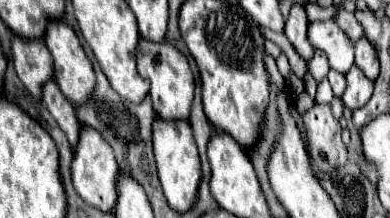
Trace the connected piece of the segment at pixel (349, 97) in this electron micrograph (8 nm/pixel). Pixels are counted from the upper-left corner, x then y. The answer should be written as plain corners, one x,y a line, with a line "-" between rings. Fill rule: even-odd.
351,68
347,72
347,90
343,94
343,102
349,110
355,108
363,108
363,104
367,104
373,96
373,82
367,80
367,76
363,76
363,72
359,68

